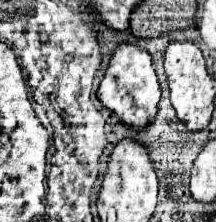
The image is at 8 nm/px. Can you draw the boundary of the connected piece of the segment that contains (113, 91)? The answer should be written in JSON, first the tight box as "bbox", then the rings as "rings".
{"bbox":[97,44,161,130],"rings":[[[133,44],[117,46],[117,50],[111,56],[109,68],[101,80],[97,98],[107,110],[117,114],[125,126],[143,130],[147,124],[151,124],[159,110],[159,98],[161,98],[161,88],[157,82],[157,74],[153,70],[151,56]]]}

